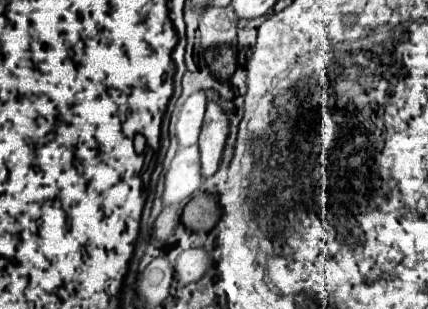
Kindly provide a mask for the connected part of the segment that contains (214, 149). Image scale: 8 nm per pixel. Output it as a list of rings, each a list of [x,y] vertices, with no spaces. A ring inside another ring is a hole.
[[[217,100],[207,102],[207,114],[199,136],[199,150],[201,150],[201,168],[203,178],[209,178],[217,172],[225,142],[229,136],[229,118]]]

